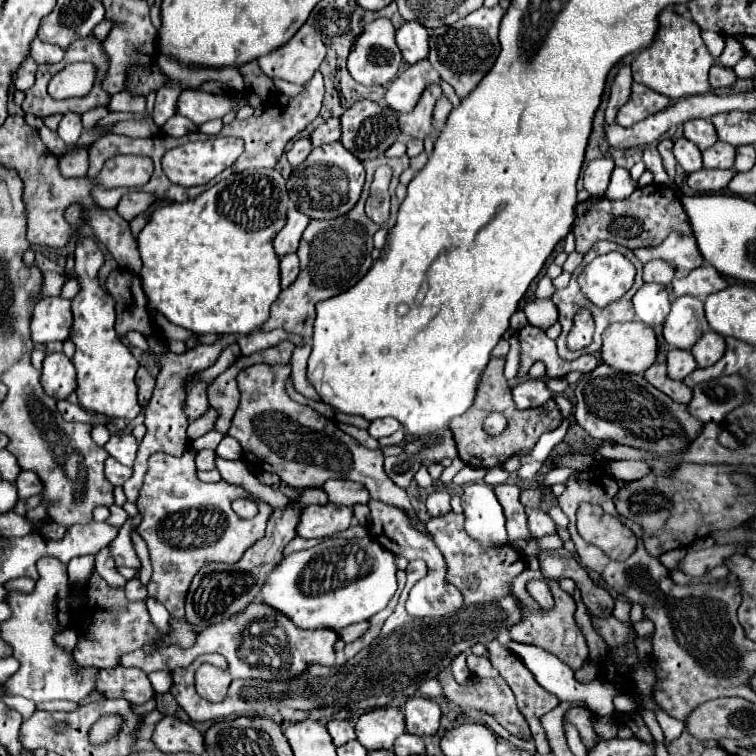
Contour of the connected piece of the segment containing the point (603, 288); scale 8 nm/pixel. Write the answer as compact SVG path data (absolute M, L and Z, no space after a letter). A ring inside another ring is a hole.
M606 253L596 257L578 277L585 297L604 307L622 297L634 283L634 265L620 253Z

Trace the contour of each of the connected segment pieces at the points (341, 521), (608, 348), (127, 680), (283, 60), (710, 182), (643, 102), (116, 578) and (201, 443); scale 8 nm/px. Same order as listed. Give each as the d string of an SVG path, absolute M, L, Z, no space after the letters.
M304 505L300 509L300 521L296 525L296 533L304 539L326 539L338 531L344 531L352 525L352 509L350 507L334 507L328 505Z
M642 321L612 323L602 333L602 361L622 373L644 373L656 361L654 329Z
M116 665L112 669L98 669L96 691L100 691L108 699L124 697L138 705L146 703L154 695L148 675L142 669L122 665Z
M306 23L286 45L278 47L278 51L272 51L270 55L264 55L258 63L268 77L280 77L284 81L304 85L320 67L324 55L326 45L322 43L322 37Z
M700 169L688 175L688 185L696 193L714 193L724 189L732 177L732 169Z
M632 83L632 95L626 105L622 105L616 113L616 123L622 127L630 127L648 115L662 111L670 103L670 97L650 91L648 87L642 87L638 83Z
M102 549L102 551L96 555L96 571L98 571L98 575L100 575L106 583L110 583L110 587L124 589L126 579L116 571L114 559L110 559L110 551L108 551L108 549Z
M208 431L206 435L202 435L200 439L196 439L194 443L192 443L192 449L194 451L200 451L200 449L216 449L216 445L220 443L220 439L222 439L222 433L218 433L218 431Z

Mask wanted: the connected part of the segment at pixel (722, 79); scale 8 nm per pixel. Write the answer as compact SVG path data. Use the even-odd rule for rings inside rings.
M712 65L710 69L710 85L714 89L720 89L720 87L730 87L736 79L736 73L728 67L722 67L722 65Z

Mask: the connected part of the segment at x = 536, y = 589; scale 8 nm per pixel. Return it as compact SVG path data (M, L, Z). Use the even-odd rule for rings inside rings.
M530 581L530 595L534 595L534 599L542 603L542 607L550 607L550 603L554 603L550 599L550 589L546 587L544 581Z

